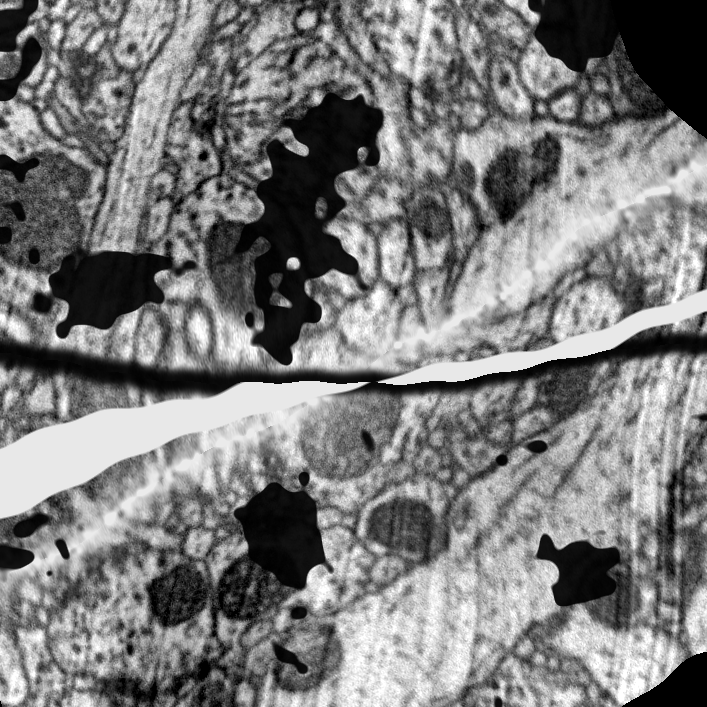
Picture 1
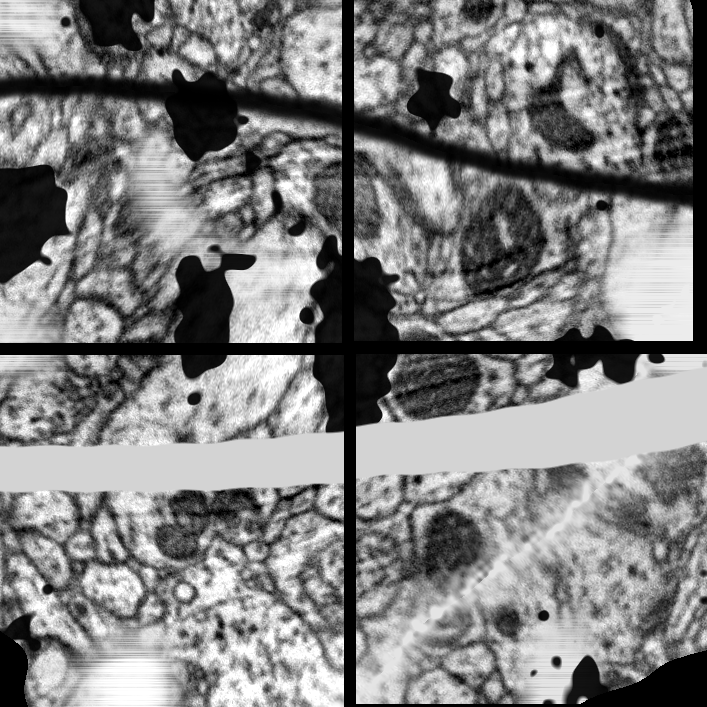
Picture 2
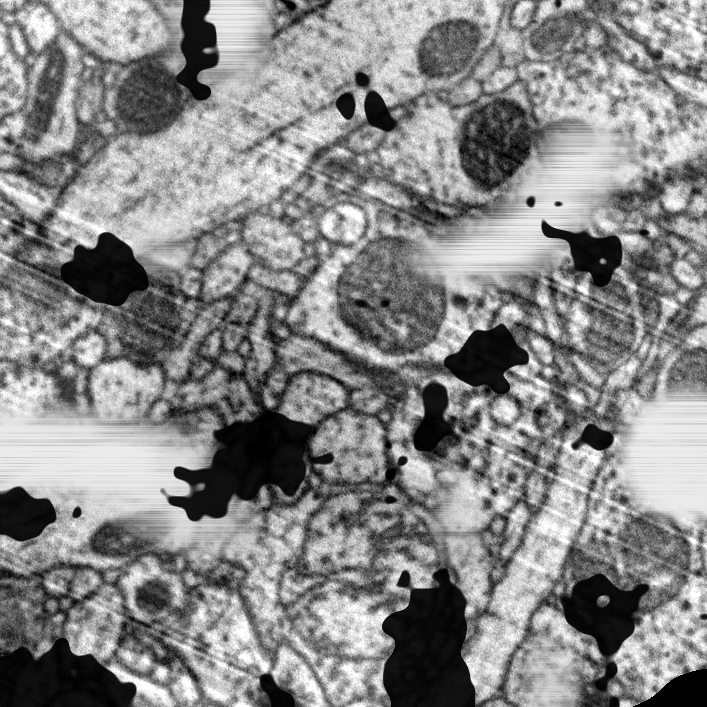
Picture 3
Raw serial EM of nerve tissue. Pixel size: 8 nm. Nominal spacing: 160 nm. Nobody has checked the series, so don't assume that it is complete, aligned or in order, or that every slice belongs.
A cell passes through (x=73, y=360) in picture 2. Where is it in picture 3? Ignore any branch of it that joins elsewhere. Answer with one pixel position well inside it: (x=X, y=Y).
(x=120, y=393)

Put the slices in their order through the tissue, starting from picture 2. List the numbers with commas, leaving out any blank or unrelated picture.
2, 1, 3

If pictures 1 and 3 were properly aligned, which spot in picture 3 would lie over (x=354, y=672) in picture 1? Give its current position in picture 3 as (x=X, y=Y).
(x=411, y=22)

